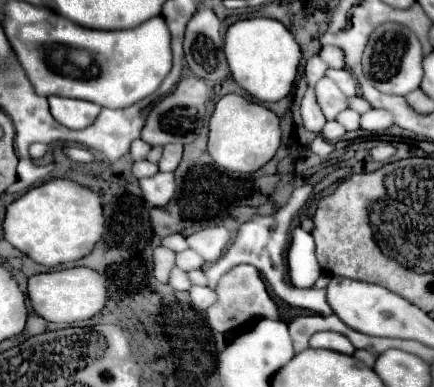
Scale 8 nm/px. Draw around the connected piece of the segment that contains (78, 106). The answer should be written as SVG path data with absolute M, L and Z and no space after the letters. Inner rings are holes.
M48 97L50 113L56 121L66 125L68 129L84 129L92 125L92 121L100 113L100 105L82 101L82 99L66 99L66 97Z

